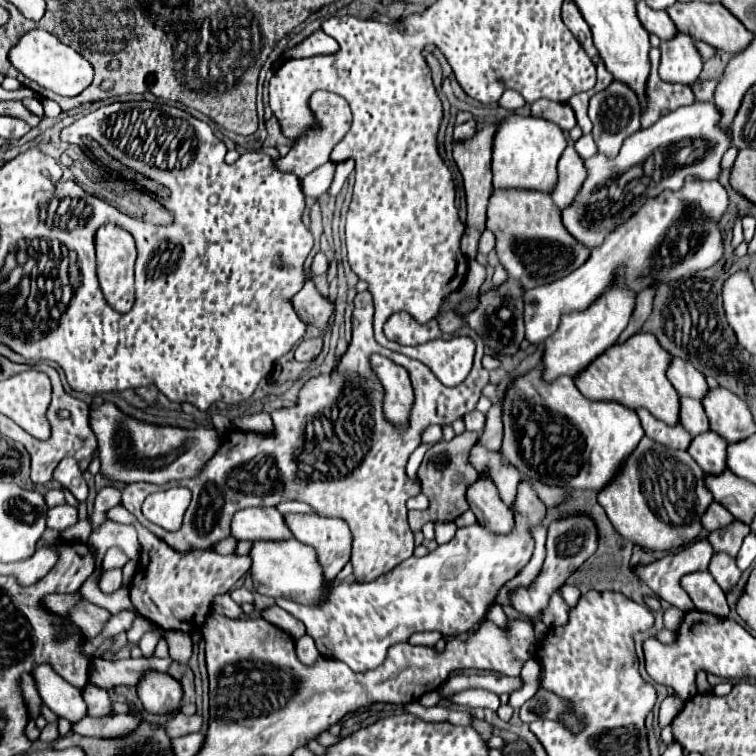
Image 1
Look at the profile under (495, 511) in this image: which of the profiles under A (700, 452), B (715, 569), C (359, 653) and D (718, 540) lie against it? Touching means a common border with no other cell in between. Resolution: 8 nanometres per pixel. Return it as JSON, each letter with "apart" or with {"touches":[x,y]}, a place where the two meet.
{"A":"apart","B":"apart","C":{"touches":[500,533]},"D":"apart"}

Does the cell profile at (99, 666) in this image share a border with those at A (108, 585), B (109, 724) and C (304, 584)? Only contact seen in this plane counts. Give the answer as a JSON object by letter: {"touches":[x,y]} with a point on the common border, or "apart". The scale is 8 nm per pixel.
{"A":"apart","B":"apart","C":"apart"}

